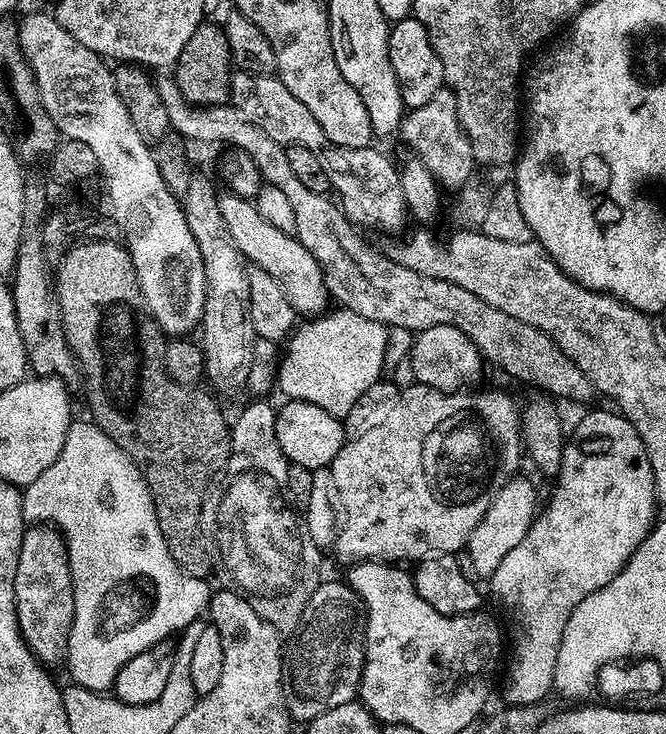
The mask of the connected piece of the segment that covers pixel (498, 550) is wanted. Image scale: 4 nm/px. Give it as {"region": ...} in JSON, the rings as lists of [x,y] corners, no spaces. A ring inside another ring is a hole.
{"region":[[[510,480],[506,487],[501,490],[497,500],[488,508],[481,518],[478,526],[471,534],[468,543],[470,560],[474,568],[473,573],[479,578],[489,579],[502,567],[506,554],[518,546],[525,537],[536,518],[536,500],[538,496],[532,483],[520,480]]]}

